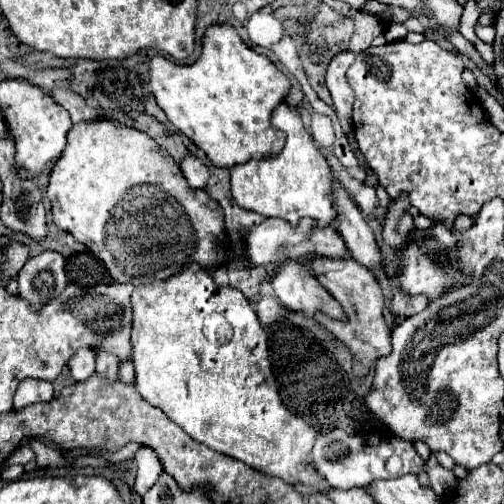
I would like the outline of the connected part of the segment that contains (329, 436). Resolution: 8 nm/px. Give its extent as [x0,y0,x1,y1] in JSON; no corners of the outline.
[310,429,424,489]

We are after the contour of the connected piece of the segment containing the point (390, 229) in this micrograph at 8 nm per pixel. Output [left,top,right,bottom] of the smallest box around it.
[382,193,414,247]

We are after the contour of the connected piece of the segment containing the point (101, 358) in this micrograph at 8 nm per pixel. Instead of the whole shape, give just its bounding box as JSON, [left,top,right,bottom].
[96,349,118,383]

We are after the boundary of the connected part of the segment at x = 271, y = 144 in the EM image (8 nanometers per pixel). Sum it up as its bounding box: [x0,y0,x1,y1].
[148,23,290,167]

